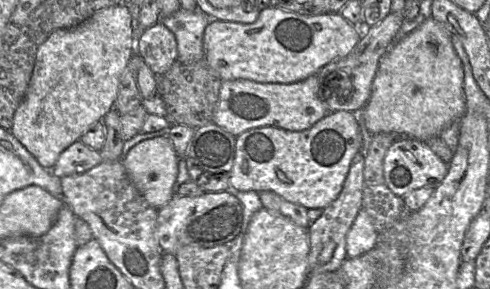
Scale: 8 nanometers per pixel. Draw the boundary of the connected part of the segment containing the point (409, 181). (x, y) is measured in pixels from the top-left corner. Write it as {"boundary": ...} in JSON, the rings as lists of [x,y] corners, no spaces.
{"boundary":[[[398,138],[387,150],[383,161],[385,183],[399,197],[404,197],[407,193],[422,187],[436,189],[446,177],[447,172],[446,163],[426,143],[413,138]]]}

